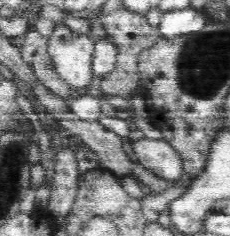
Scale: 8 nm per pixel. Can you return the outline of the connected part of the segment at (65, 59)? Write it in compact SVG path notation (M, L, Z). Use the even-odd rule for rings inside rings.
M57 19L48 38L48 56L59 77L71 88L93 86L91 63L95 41L73 33L63 19Z

